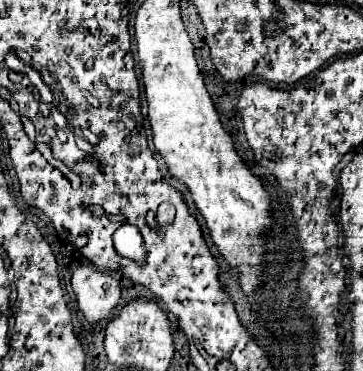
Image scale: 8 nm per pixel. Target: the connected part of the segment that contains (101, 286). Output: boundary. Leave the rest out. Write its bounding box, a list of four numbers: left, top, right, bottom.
[71,265,119,321]

